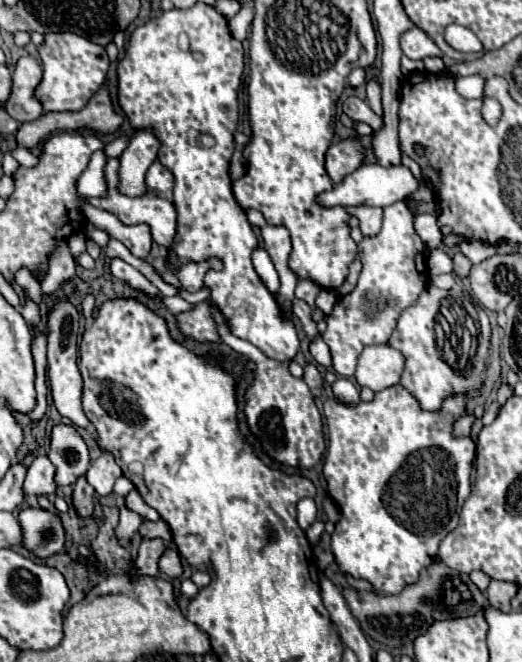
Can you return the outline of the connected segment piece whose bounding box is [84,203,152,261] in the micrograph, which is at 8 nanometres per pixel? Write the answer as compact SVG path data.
M84 203L84 215L90 223L94 223L96 229L102 229L106 231L110 237L122 241L130 253L138 259L146 259L148 253L150 253L150 245L152 245L152 237L150 237L150 229L146 225L124 225L120 223L118 217L102 211L102 209L96 209L88 203Z

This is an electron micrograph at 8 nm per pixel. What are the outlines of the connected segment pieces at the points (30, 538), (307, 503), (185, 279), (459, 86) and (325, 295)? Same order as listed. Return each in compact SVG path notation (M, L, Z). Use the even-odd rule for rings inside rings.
M24 507L18 513L22 527L22 547L38 559L48 559L64 549L64 527L56 511L42 507Z
M302 499L300 501L300 527L308 529L316 521L316 505L312 499Z
M210 259L210 261L204 261L204 263L188 263L180 269L172 269L174 275L178 275L182 287L190 293L198 291L202 287L202 281L204 281L204 273L214 267L214 269L222 269L222 263L218 259Z
M468 75L468 77L456 79L456 91L466 99L482 97L482 89L484 89L484 79L478 75Z
M320 291L318 299L316 299L316 307L318 307L322 313L330 315L334 303L336 303L336 295L334 295L334 291Z

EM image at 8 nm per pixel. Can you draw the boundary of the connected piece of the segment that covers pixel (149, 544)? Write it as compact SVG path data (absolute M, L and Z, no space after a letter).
M144 539L140 543L138 555L134 559L136 563L136 571L142 575L156 575L158 573L158 559L164 553L164 549L168 547L168 541L164 539Z

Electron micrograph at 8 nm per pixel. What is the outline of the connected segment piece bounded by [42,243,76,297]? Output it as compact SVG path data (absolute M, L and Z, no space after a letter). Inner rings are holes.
M60 243L60 247L50 257L50 269L42 281L42 293L48 297L54 297L60 283L74 277L74 275L76 275L76 263L68 251L68 245Z

